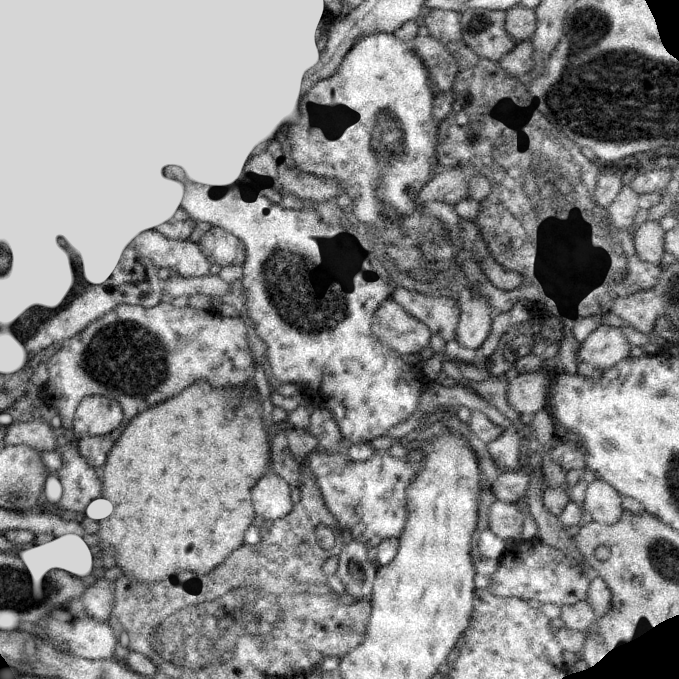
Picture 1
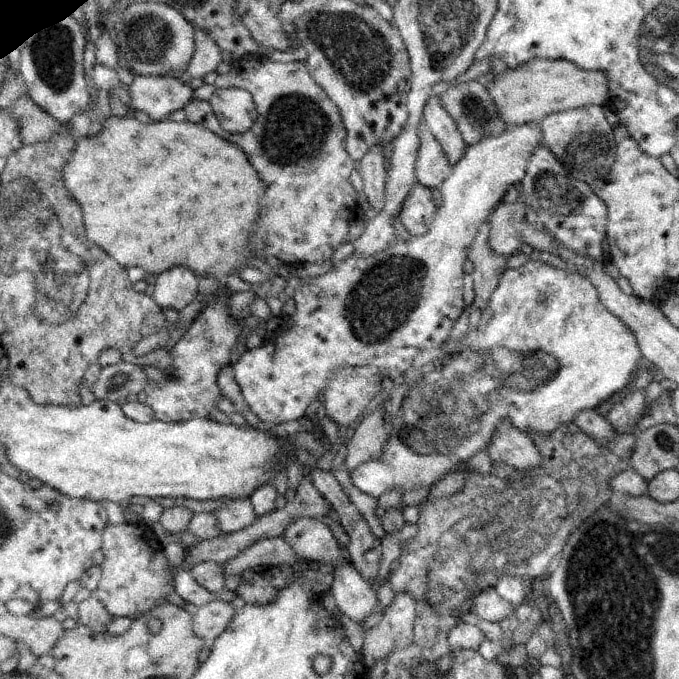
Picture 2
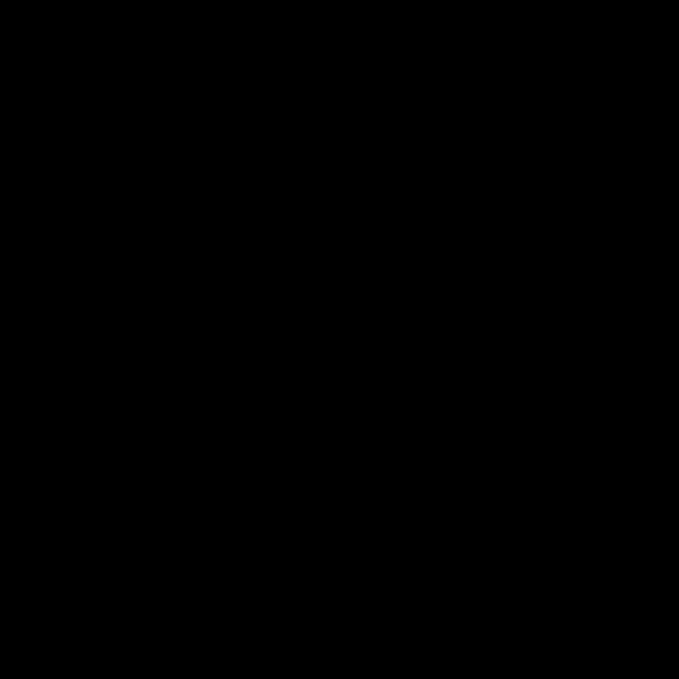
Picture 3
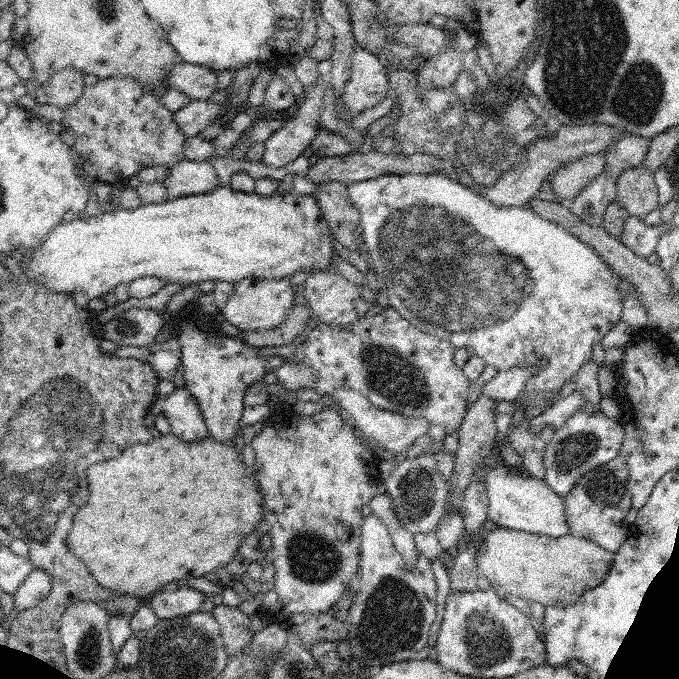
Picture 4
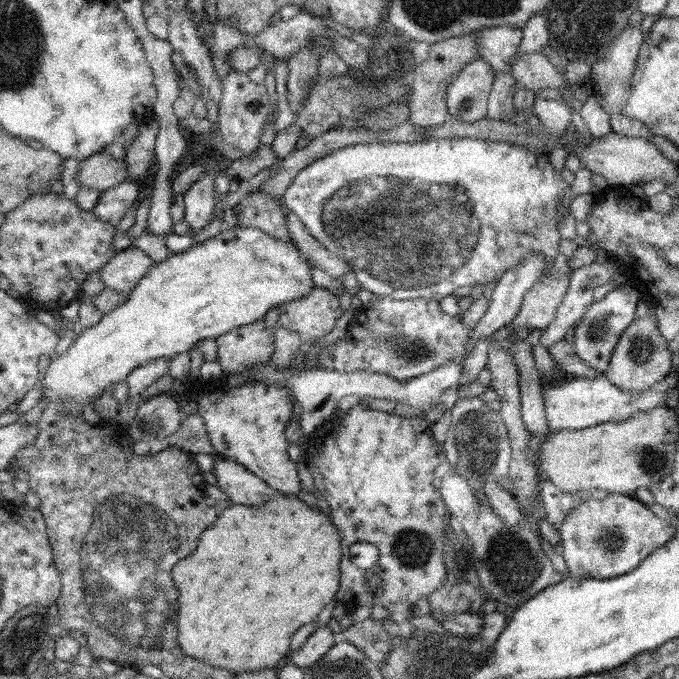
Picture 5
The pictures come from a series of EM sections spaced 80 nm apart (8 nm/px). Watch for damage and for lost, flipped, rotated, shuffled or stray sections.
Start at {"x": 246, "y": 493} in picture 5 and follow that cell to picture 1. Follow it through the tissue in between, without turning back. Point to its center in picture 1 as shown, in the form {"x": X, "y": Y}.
{"x": 270, "y": 496}

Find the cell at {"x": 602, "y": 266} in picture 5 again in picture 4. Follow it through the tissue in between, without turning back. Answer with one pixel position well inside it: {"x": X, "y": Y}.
{"x": 561, "y": 410}

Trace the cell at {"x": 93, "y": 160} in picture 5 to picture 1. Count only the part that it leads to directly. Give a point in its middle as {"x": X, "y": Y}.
{"x": 603, "y": 503}

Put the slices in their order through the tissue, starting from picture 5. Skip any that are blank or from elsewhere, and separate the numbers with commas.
5, 4, 2, 1

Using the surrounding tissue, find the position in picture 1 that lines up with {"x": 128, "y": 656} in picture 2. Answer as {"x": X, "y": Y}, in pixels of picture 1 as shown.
{"x": 629, "y": 585}

